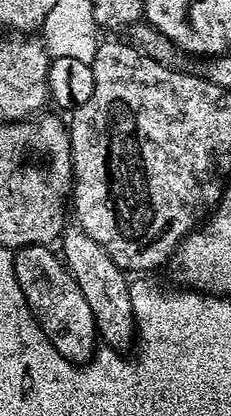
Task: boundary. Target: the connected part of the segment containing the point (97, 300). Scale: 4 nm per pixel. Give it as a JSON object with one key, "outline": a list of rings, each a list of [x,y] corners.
{"outline":[[[74,228],[67,231],[61,239],[60,252],[72,278],[82,289],[90,310],[94,313],[96,331],[99,339],[109,348],[125,351],[136,336],[136,317],[133,316],[133,302],[130,300],[130,284],[127,275],[120,270],[109,254],[84,231]]]}

